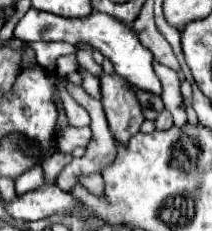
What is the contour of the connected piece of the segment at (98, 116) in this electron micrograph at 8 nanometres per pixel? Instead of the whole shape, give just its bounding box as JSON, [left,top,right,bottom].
[57,79,117,191]

